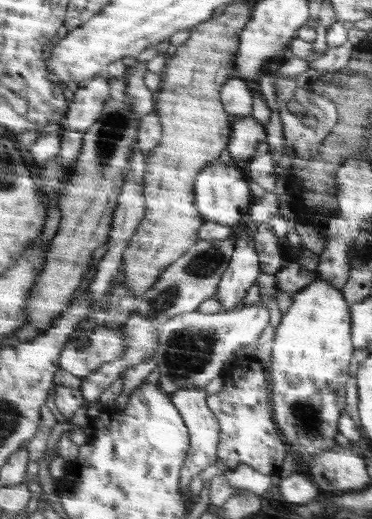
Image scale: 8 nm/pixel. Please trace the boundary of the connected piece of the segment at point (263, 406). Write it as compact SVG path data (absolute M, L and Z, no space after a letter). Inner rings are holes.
M241 360L241 364L235 364L229 375L219 392L206 398L206 405L218 418L218 422L222 423L218 458L222 465L231 470L247 464L263 474L273 475L283 464L285 452L289 448L281 440L278 426L273 422L267 374L261 364Z

